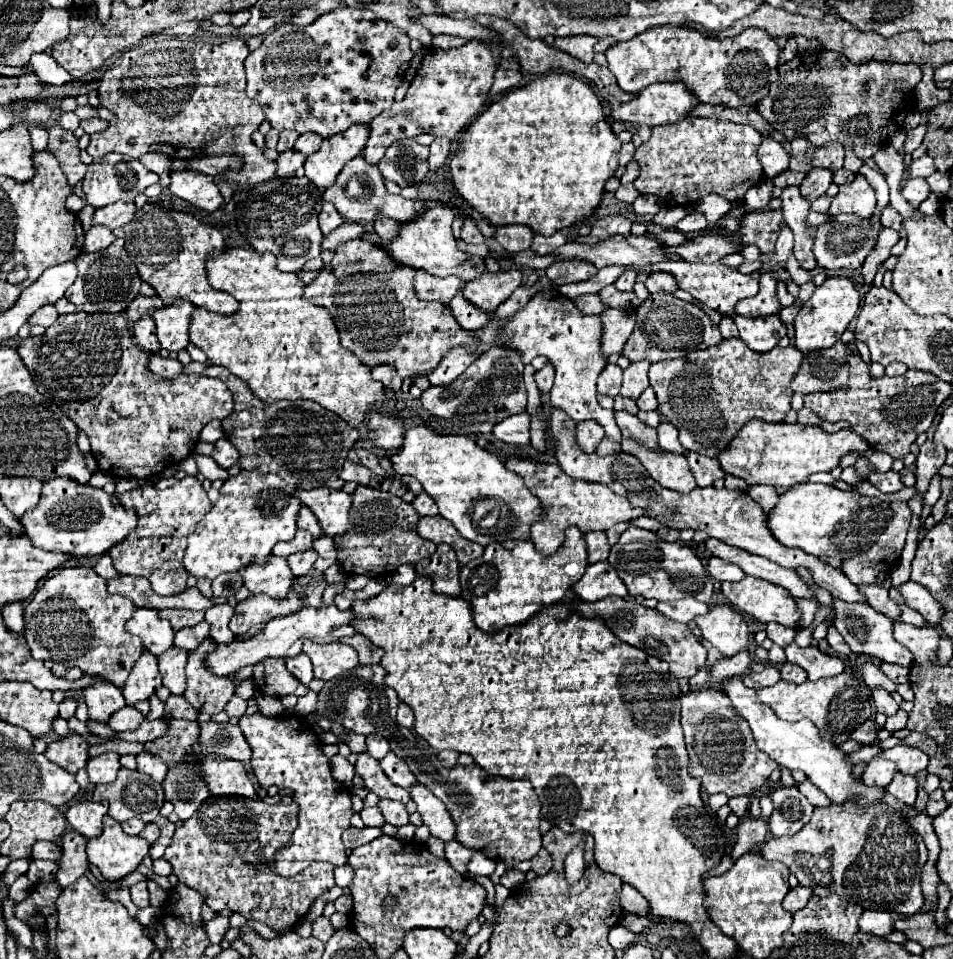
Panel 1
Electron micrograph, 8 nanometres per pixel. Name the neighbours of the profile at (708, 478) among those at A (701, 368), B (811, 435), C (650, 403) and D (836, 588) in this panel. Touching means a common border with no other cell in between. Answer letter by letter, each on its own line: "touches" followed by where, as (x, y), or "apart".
A: touches (702, 454)
B: touches (720, 466)
C: apart
D: touches (705, 485)

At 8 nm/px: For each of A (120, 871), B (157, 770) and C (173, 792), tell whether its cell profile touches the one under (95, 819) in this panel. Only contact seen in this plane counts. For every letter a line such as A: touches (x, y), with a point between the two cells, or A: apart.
A: touches (101, 829)
B: apart
C: apart

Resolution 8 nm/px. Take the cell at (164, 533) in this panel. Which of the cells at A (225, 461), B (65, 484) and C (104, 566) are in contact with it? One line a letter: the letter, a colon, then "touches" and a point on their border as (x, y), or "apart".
A: apart
B: touches (136, 522)
C: touches (112, 563)

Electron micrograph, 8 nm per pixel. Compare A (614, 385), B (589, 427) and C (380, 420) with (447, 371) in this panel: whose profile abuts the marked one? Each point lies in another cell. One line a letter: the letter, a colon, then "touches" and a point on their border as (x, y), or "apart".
A: touches (598, 376)
B: touches (587, 419)
C: apart

